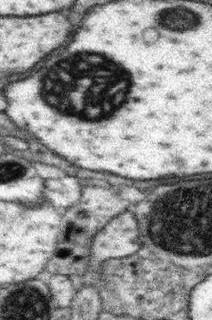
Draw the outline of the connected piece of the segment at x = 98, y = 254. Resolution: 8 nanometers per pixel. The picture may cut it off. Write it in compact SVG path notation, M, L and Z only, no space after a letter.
M122 211L115 217L112 217L105 225L104 228L100 229L100 232L94 236L91 247L92 247L92 268L86 274L83 279L85 286L96 285L98 278L100 278L98 270L103 260L107 258L122 258L133 255L136 250L140 248L140 222L136 215L132 211Z

